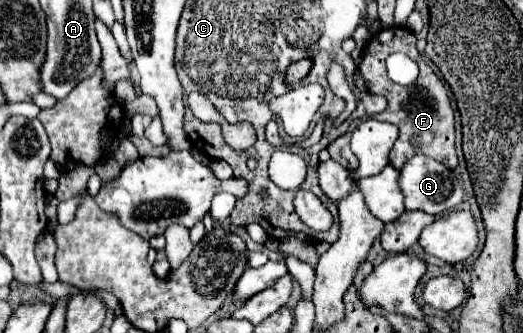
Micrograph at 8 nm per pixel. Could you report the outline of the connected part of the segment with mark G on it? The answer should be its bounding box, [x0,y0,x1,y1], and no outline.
[399,155,463,215]

